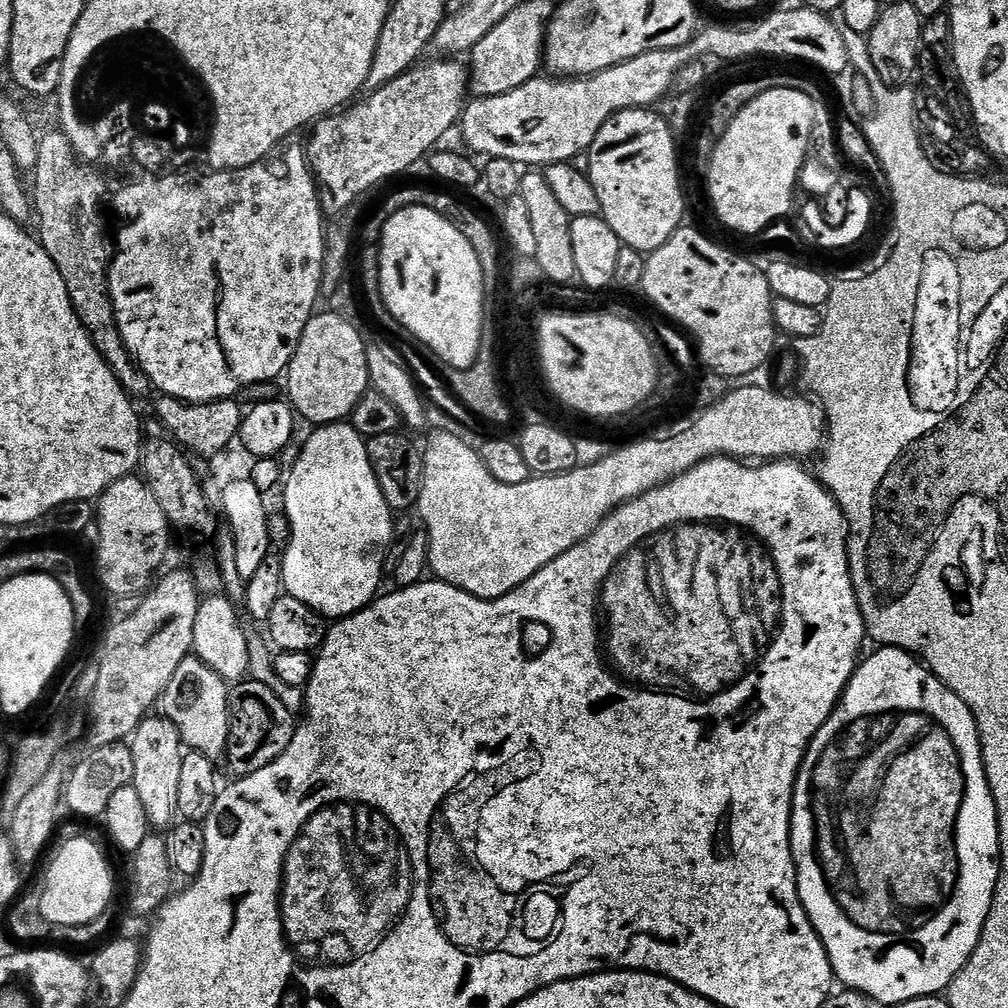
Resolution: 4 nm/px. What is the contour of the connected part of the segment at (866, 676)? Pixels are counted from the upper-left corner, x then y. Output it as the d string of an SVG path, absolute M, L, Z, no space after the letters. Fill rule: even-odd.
M883 646L875 649L877 652L873 656L865 655L859 661L856 673L850 678L850 682L846 686L846 690L840 696L840 702L836 705L834 711L830 714L830 718L826 718L826 722L818 730L818 734L810 742L810 746L804 755L804 761L800 767L800 773L796 775L796 788L792 792L792 860L796 863L796 885L798 886L798 894L802 906L806 910L806 914L810 918L810 922L814 926L814 930L818 934L818 938L822 942L822 946L826 950L826 954L830 958L830 966L832 967L832 975L837 981L840 980L845 989L852 989L856 992L864 993L869 1001L877 1004L892 1004L898 1006L902 1002L910 1002L914 998L922 998L923 996L935 996L943 993L951 984L952 980L962 970L962 966L966 966L966 962L970 958L970 954L974 954L974 950L980 941L980 935L984 929L986 918L990 914L990 906L994 898L994 890L996 883L1000 877L1000 831L998 830L998 818L996 817L996 807L994 806L994 798L992 792L988 788L988 779L984 773L984 759L980 753L980 735L976 729L974 718L970 714L970 710L966 706L966 702L962 702L962 698L958 698L958 694L954 694L954 690L950 690L934 673L928 669L917 657L911 652L903 652L901 648L885 648Z

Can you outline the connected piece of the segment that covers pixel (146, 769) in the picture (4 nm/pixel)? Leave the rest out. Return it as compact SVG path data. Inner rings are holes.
M163 714L145 716L130 738L130 747L134 754L131 787L136 788L138 798L142 798L149 825L156 830L171 829L178 820L178 781L185 753L174 722L167 720Z

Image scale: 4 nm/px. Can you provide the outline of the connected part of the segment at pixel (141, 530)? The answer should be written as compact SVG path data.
M136 474L124 476L109 486L98 498L94 509L94 528L100 531L100 541L96 544L96 568L100 571L101 586L112 596L139 597L153 583L170 545L170 525L166 514L148 489L147 480Z

